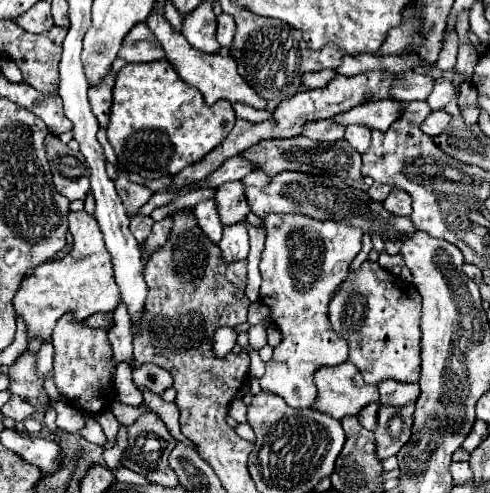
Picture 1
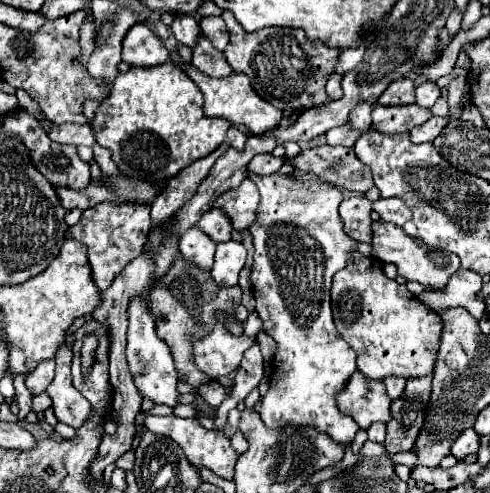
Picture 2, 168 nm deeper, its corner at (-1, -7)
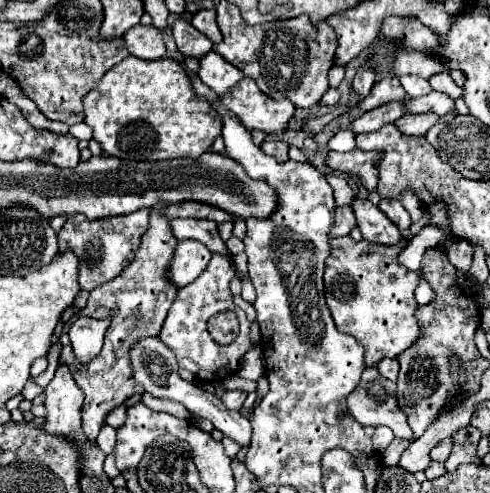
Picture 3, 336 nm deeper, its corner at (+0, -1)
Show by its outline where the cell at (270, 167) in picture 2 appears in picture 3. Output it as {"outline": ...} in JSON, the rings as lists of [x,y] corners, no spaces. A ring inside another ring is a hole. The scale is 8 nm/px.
{"outline":[[[266,139],[260,149],[266,153],[266,155],[272,155],[278,163],[284,163],[288,159],[288,143],[286,141],[280,141],[280,139]]]}

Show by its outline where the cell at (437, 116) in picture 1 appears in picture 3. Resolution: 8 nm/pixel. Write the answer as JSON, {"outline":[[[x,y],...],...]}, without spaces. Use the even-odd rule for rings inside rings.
{"outline":[[[422,113],[422,115],[404,115],[398,121],[394,121],[394,125],[406,133],[406,135],[426,135],[426,131],[430,127],[434,127],[438,123],[440,117],[434,117],[434,113]]]}

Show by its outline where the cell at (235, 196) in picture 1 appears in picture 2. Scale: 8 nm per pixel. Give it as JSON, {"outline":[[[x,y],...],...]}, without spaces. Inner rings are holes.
{"outline":[[[207,211],[197,223],[197,229],[207,233],[215,243],[229,241],[231,239],[231,223],[227,223],[227,217],[219,215],[219,211]]]}

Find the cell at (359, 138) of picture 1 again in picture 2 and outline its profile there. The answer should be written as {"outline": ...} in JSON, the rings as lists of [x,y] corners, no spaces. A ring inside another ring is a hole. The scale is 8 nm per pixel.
{"outline":[[[359,101],[349,113],[349,125],[357,131],[367,131],[371,127],[371,111],[373,105],[369,105],[367,101]]]}

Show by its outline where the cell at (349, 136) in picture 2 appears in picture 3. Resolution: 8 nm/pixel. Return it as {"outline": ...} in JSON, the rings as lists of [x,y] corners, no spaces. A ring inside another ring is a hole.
{"outline":[[[392,101],[386,105],[380,105],[372,111],[366,111],[364,115],[360,115],[358,119],[354,119],[350,123],[350,131],[352,133],[368,133],[368,131],[378,131],[382,125],[396,121],[398,117],[402,117],[404,113],[404,103],[402,101]]]}

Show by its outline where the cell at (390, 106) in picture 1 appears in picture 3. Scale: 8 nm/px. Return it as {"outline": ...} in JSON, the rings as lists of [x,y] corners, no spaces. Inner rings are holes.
{"outline":[[[432,91],[420,99],[406,99],[406,115],[420,115],[420,113],[436,113],[436,115],[444,115],[454,111],[454,101],[438,91]]]}

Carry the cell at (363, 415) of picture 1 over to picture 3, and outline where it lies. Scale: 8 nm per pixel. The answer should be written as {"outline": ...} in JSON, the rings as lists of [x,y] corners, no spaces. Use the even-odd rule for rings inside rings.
{"outline":[[[374,427],[374,435],[372,435],[372,443],[374,443],[374,451],[382,453],[390,441],[394,439],[394,433],[392,429],[386,429],[386,427]]]}

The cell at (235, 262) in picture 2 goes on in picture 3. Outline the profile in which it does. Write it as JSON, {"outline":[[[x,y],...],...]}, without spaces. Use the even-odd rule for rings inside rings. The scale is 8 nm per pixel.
{"outline":[[[218,253],[218,255],[212,255],[208,269],[204,269],[204,273],[194,283],[178,289],[178,297],[176,297],[174,305],[170,307],[168,317],[166,317],[158,337],[176,353],[180,369],[188,369],[196,377],[206,375],[216,381],[228,379],[238,371],[244,353],[252,345],[250,345],[250,321],[246,319],[246,313],[234,305],[232,293],[230,293],[230,281],[236,277],[238,275],[236,275],[234,257],[232,255],[222,257],[222,253]],[[220,311],[234,311],[240,321],[240,333],[230,345],[218,345],[206,327],[208,319]]]}

